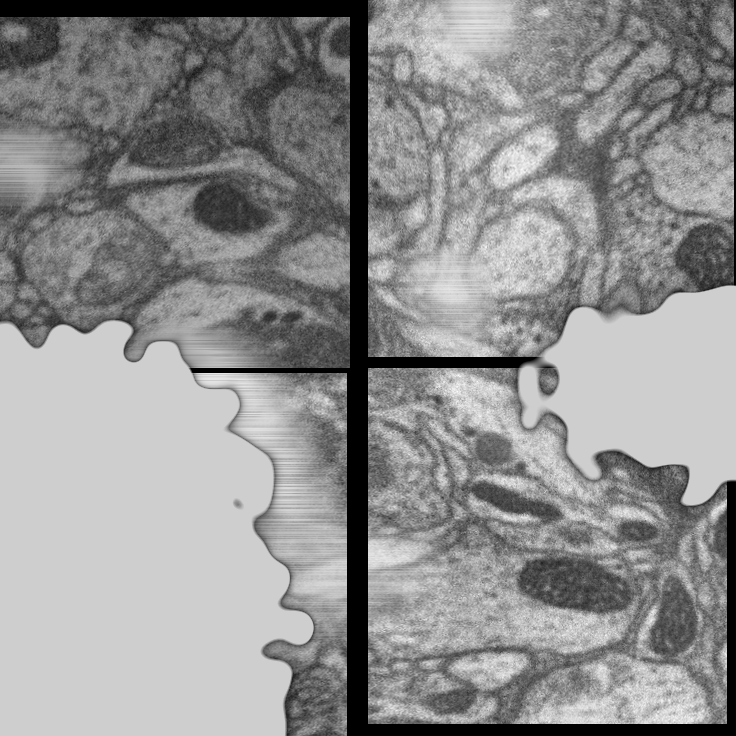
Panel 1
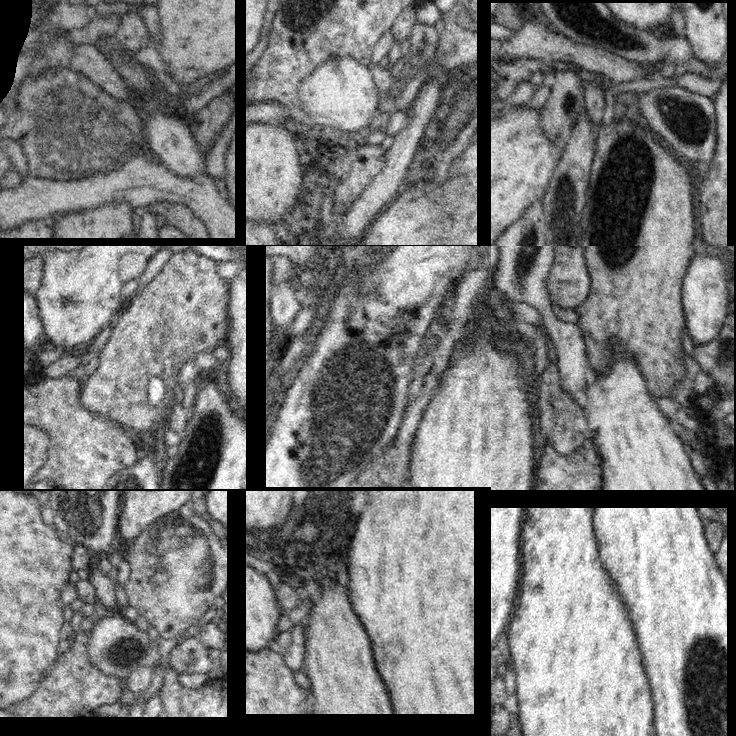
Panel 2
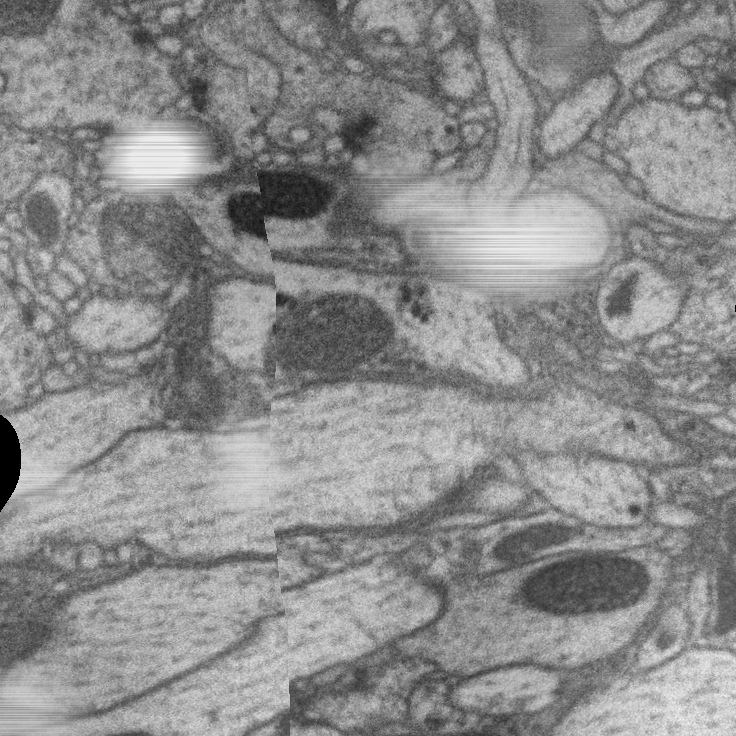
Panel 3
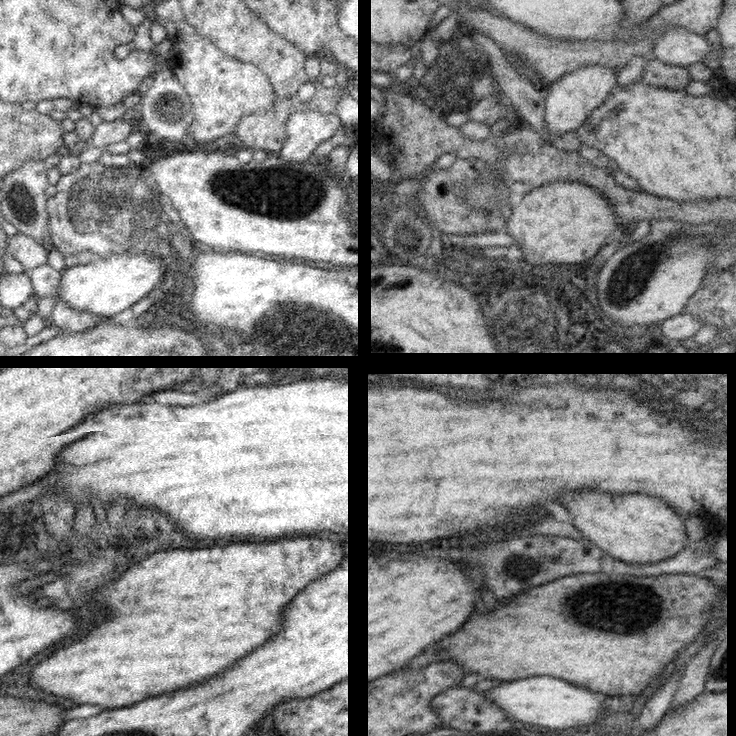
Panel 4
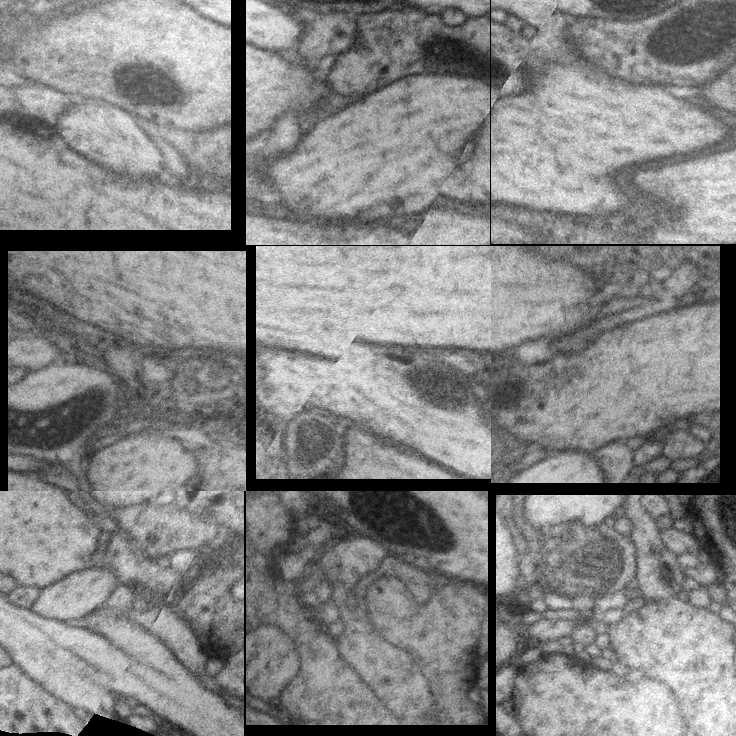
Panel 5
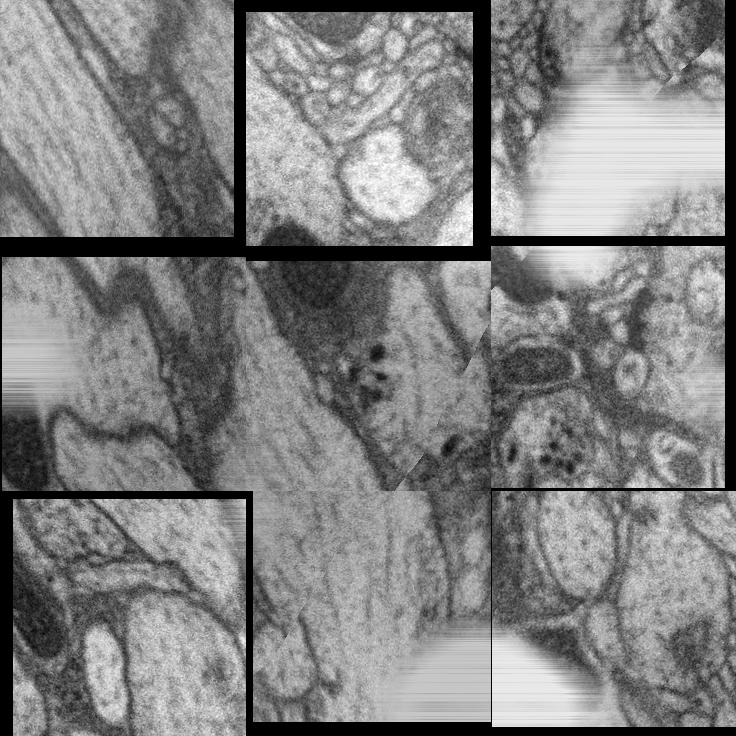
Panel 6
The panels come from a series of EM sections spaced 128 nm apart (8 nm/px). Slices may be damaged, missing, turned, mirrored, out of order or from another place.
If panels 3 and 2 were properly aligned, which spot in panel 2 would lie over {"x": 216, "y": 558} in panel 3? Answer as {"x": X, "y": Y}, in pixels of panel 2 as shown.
{"x": 517, "y": 559}

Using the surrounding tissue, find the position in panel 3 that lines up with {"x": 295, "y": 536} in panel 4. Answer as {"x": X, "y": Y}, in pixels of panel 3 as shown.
{"x": 301, "y": 529}

